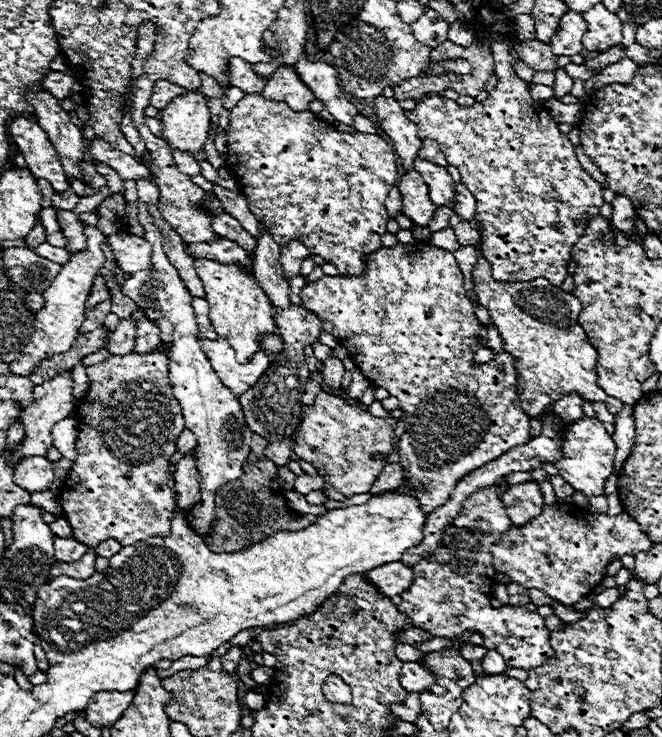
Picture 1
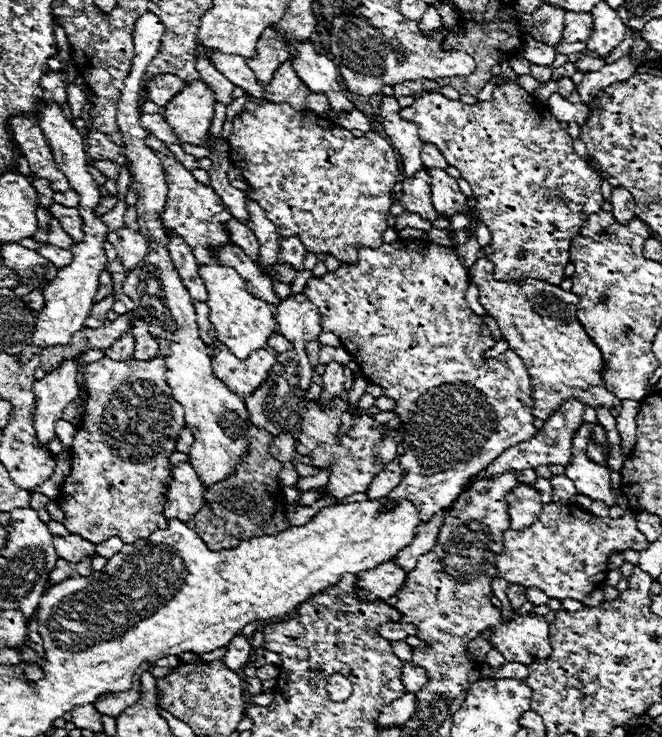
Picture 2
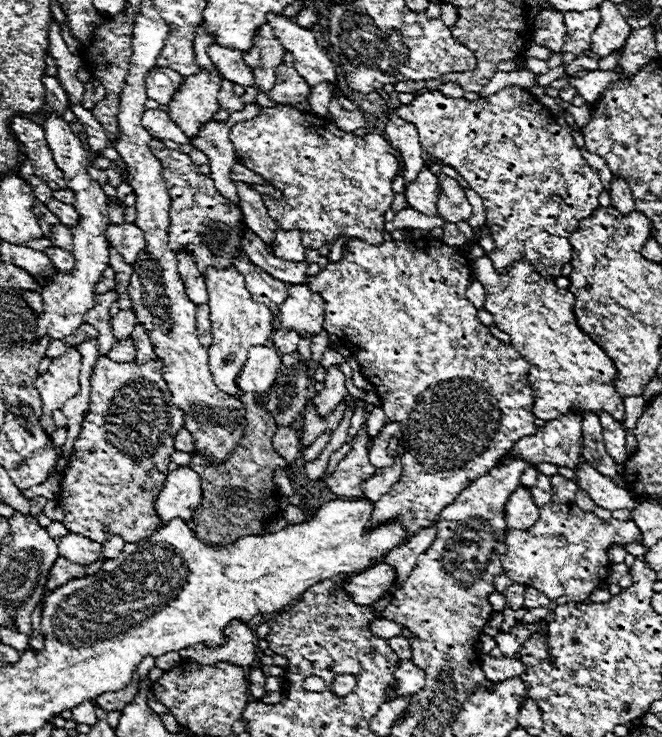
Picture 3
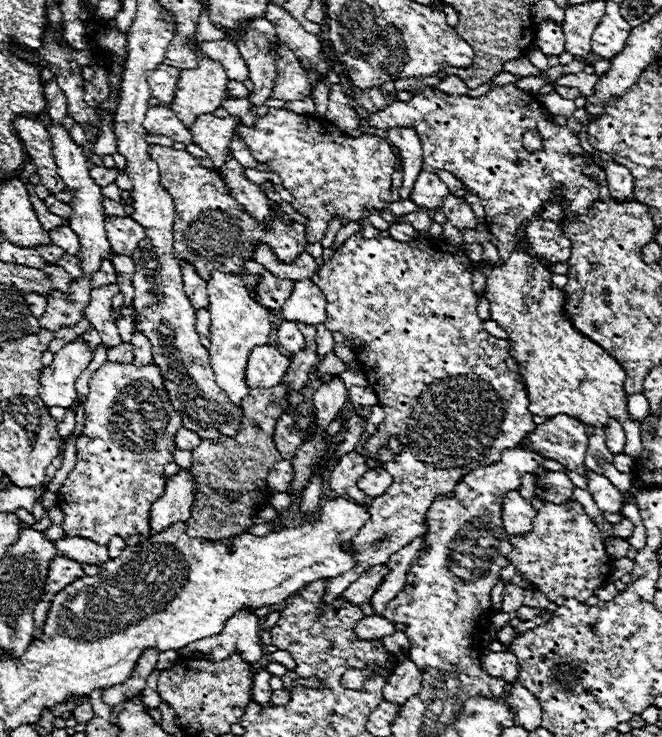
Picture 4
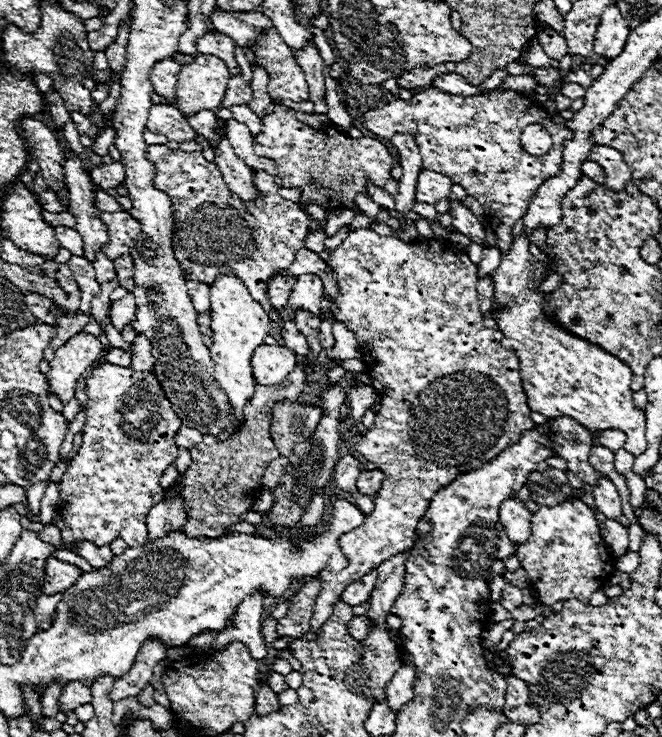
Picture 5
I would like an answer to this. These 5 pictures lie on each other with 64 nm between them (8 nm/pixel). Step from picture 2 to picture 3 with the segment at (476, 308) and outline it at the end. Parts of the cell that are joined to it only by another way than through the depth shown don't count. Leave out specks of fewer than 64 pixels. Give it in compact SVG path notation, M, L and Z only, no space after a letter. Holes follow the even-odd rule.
M472 280L472 284L470 284L470 288L468 288L466 296L468 296L468 300L472 302L472 306L474 306L474 308L482 310L482 302L484 302L484 288L480 286L480 282Z

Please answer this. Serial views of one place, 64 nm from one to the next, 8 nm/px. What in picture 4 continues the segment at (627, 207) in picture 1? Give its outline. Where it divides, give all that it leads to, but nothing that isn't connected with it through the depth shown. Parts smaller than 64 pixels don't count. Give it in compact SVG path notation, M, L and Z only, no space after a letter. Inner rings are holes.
M596 152L596 160L602 160L606 174L608 174L608 188L610 188L610 196L618 202L622 200L632 200L632 186L634 180L630 176L630 172L626 168L620 168L618 164L614 164L610 160L610 156L604 156L600 152Z

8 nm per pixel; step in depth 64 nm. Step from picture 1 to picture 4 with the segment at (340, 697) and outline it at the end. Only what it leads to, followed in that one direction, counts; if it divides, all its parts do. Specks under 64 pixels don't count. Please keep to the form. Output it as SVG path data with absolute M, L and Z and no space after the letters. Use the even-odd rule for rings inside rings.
M346 670L344 676L342 676L342 686L344 686L344 688L350 688L350 690L362 688L364 678L370 676L370 674L372 674L372 672L368 672L368 670L364 670L364 672L360 672L360 670Z

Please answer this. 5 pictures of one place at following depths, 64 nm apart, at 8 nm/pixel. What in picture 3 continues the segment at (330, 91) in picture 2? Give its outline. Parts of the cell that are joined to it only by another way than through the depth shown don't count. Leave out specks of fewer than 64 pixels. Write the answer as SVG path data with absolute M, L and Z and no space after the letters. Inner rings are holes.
M268 14L268 24L272 26L272 30L274 30L276 38L280 40L280 44L282 44L288 52L292 52L292 56L294 56L294 68L300 72L300 76L302 76L312 88L318 86L320 82L334 82L334 86L332 86L332 92L334 92L334 88L338 86L338 84L336 84L336 66L334 66L334 62L322 52L322 48L316 44L314 34L312 34L310 30L302 30L302 28L290 24L286 16Z

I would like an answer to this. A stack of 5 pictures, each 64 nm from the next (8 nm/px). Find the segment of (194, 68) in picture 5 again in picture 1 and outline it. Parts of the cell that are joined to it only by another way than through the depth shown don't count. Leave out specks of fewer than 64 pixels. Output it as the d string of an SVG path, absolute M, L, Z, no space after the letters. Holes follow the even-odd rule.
M186 92L162 110L162 140L170 150L196 156L210 134L210 112L202 92Z

